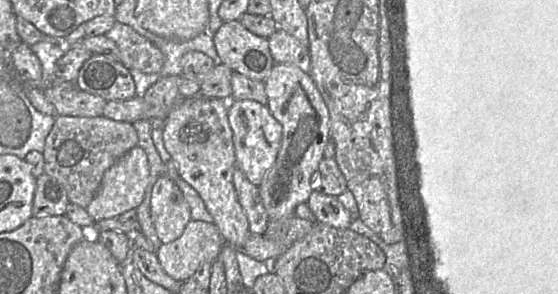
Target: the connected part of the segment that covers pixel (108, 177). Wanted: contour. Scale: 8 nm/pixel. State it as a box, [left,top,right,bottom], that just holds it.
[85,146,150,222]

